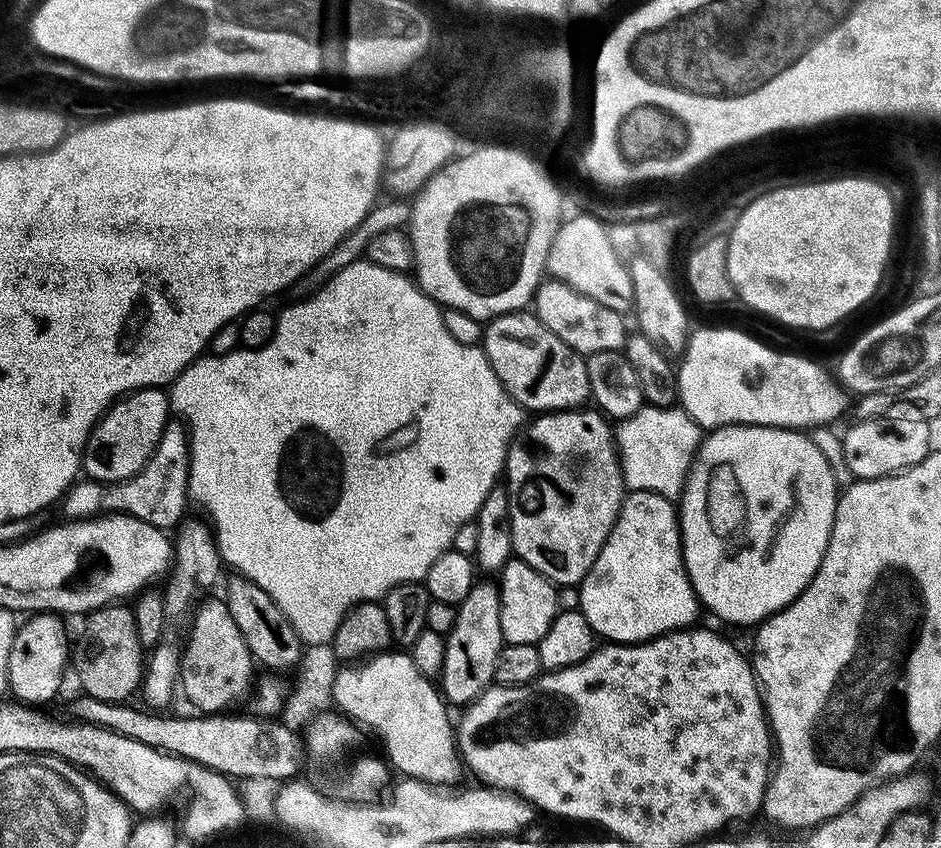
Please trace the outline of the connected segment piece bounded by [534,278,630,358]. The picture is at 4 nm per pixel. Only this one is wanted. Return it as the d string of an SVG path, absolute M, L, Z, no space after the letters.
M551 278L545 279L536 289L534 315L551 332L558 334L566 346L585 358L599 352L621 351L630 335L630 329L624 325L625 317L621 313L610 310L602 306L602 302L594 302L594 298L586 298L586 294L578 294L578 290L570 285Z

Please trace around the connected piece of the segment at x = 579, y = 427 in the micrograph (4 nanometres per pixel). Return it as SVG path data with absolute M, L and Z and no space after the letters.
M588 410L541 415L537 419L540 421L529 430L528 441L507 445L508 457L504 459L502 476L505 481L508 479L508 534L512 537L512 552L557 586L579 585L590 566L594 566L594 558L598 558L626 495L613 425L599 411L584 411Z

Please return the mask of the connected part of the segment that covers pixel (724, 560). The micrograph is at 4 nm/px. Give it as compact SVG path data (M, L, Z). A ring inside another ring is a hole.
M725 424L723 428L711 429L701 439L700 448L692 460L692 469L688 471L688 480L684 483L684 491L680 493L678 501L680 549L684 555L684 568L688 572L688 580L692 584L692 589L696 591L697 600L707 611L709 608L714 615L721 616L732 624L752 624L751 626L759 625L775 612L781 612L787 604L793 604L814 578L826 554L837 499L838 489L830 466L827 465L822 451L814 446L803 431L791 428L764 428L760 424Z

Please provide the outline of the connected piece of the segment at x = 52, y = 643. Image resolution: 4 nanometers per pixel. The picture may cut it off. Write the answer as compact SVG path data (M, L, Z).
M42 612L42 634L16 634L12 639L12 653L8 659L8 692L17 701L29 706L44 706L47 700L57 699L62 682L66 679L64 667L69 667L68 632L59 615Z

